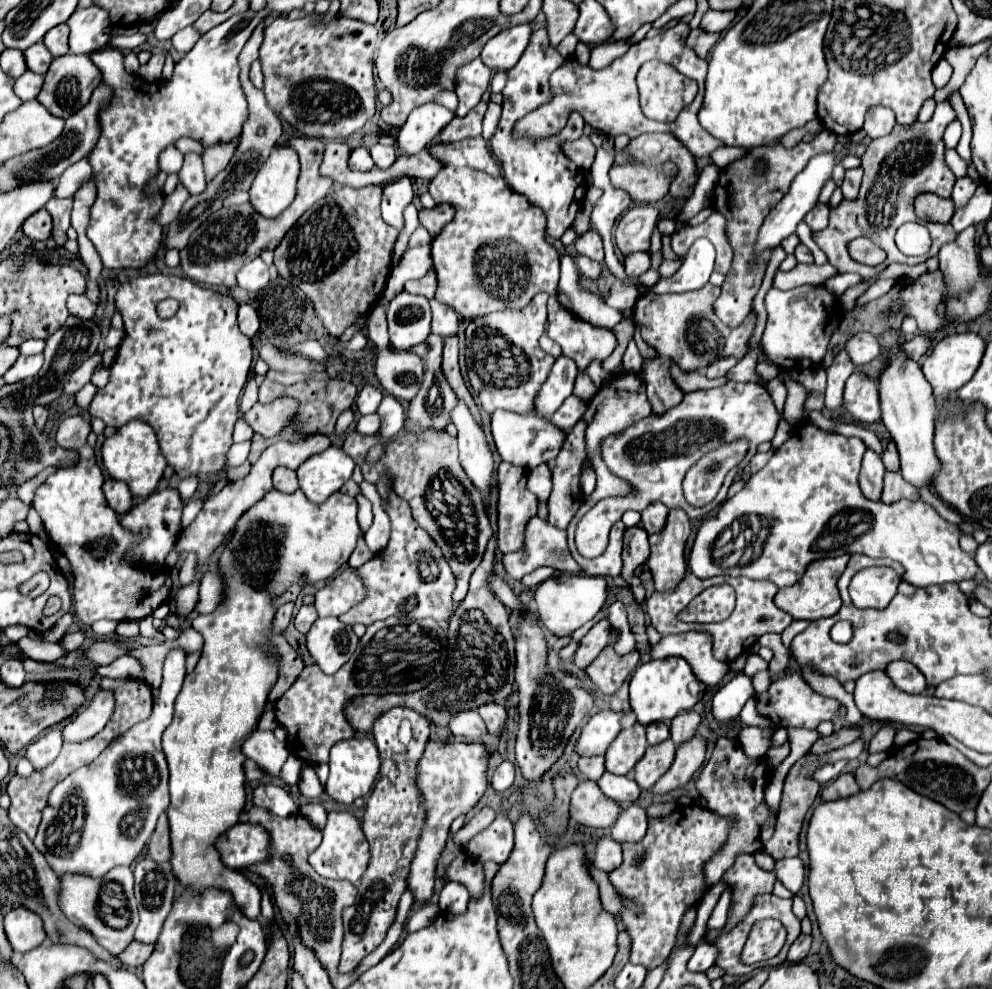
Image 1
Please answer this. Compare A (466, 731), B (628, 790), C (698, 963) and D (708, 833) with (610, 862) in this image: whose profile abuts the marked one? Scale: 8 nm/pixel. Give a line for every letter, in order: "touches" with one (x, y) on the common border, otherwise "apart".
A: apart
B: apart
C: apart
D: touches (622, 859)

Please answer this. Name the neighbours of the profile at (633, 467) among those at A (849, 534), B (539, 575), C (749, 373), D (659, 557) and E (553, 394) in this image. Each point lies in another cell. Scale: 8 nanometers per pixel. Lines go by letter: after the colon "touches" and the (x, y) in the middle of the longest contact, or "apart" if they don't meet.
A: touches (715, 510)
B: apart
C: touches (745, 382)
D: touches (683, 510)
E: apart

